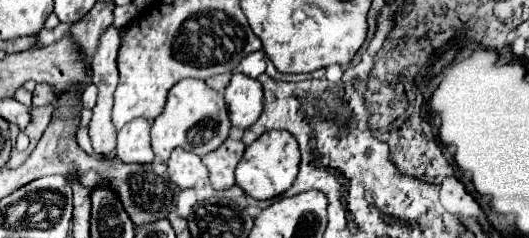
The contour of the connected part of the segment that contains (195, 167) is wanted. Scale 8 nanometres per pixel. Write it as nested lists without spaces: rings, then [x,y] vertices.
[[[183,148],[173,150],[173,154],[167,162],[167,172],[179,188],[195,188],[195,184],[199,180],[203,180],[203,178],[205,178],[205,182],[209,180],[209,172],[207,172],[205,164],[201,162],[201,158]]]

